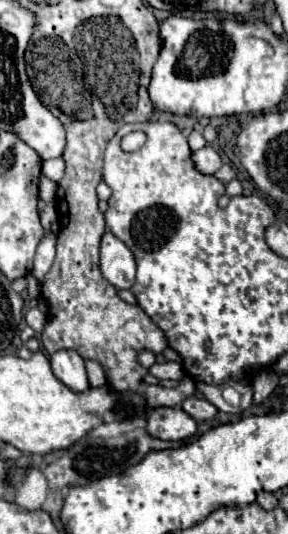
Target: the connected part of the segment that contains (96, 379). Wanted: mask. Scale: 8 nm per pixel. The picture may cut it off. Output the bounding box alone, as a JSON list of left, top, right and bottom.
[86,360,106,388]

